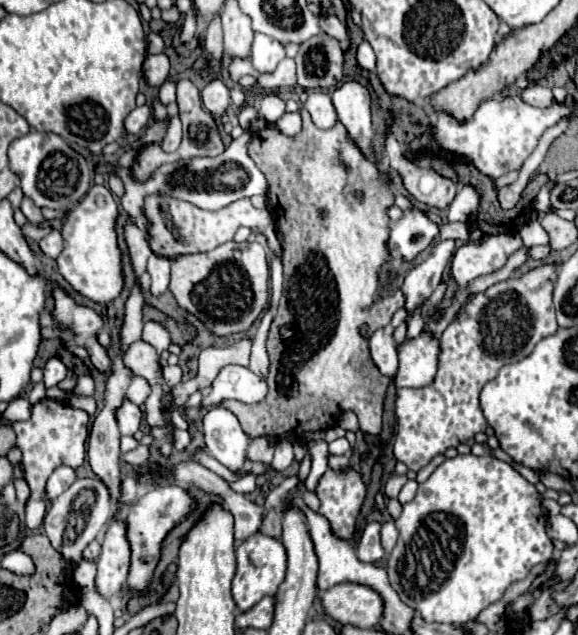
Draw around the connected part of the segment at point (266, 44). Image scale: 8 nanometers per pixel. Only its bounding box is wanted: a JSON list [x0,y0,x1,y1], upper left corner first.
[251,33,285,73]

